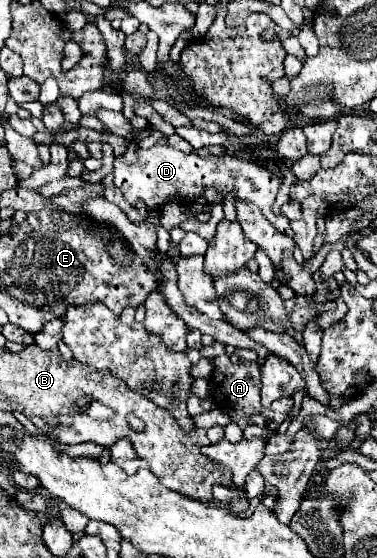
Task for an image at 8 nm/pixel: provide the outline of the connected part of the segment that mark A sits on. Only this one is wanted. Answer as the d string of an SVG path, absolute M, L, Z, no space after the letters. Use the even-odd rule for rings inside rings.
M222 354L222 356L214 358L214 364L216 364L216 370L214 370L214 374L210 378L210 386L208 386L210 398L222 412L226 412L232 418L232 422L236 422L242 430L250 424L258 424L268 430L276 430L284 422L286 414L292 408L292 398L282 398L282 400L274 402L270 408L264 408L260 404L260 368L256 362L240 360L238 364L232 364L230 356Z

